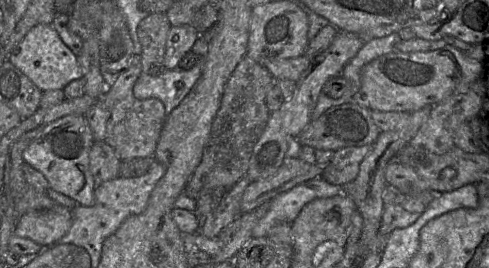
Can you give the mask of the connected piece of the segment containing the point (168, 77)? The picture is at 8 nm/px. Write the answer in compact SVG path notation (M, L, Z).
M202 64L189 70L164 69L157 75L140 74L133 87L135 98L157 98L164 103L167 115L192 90L201 76Z

